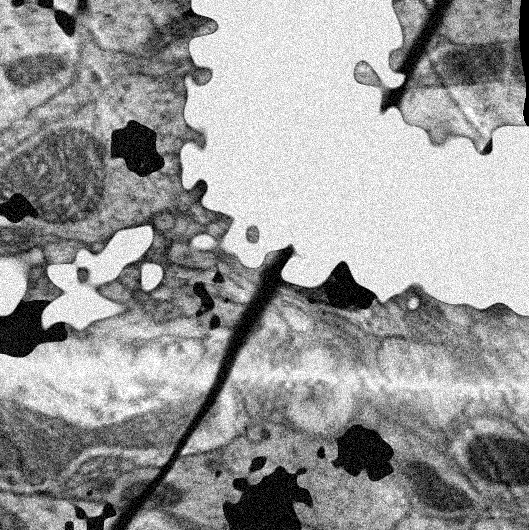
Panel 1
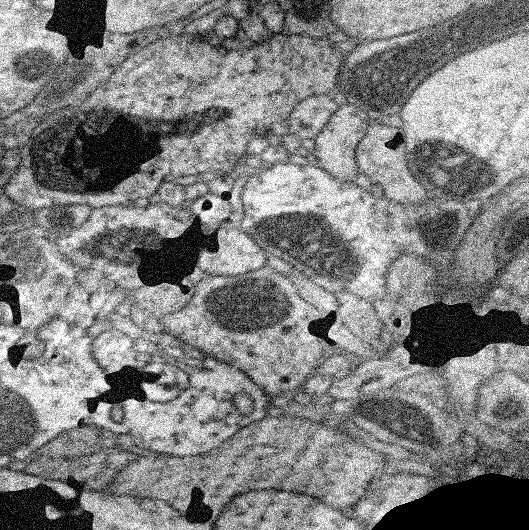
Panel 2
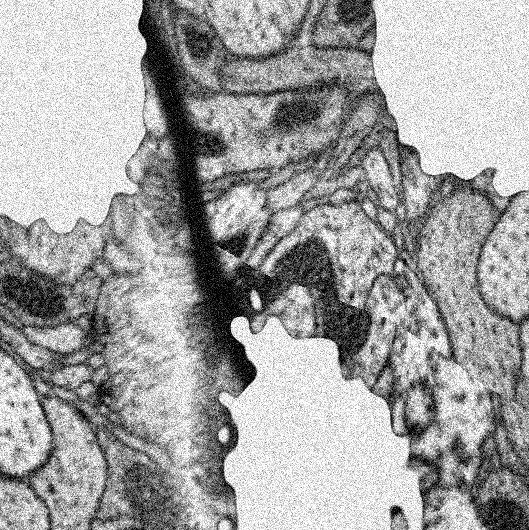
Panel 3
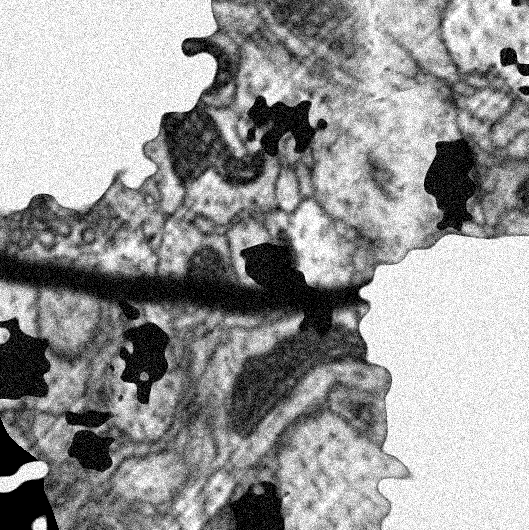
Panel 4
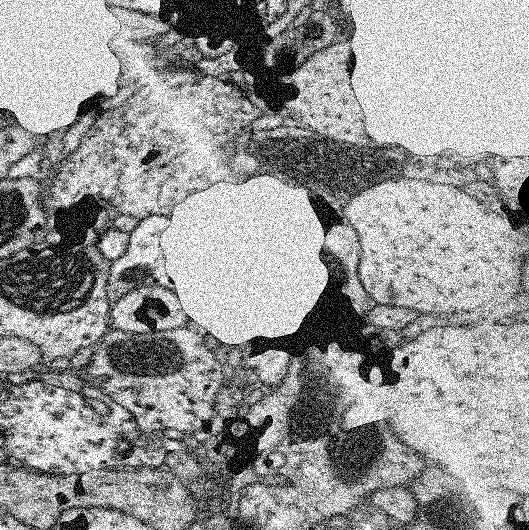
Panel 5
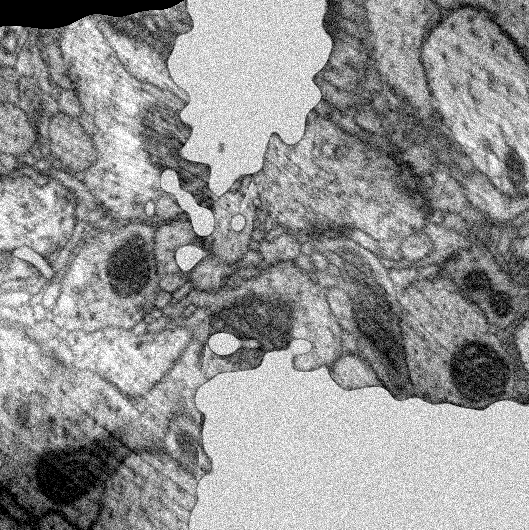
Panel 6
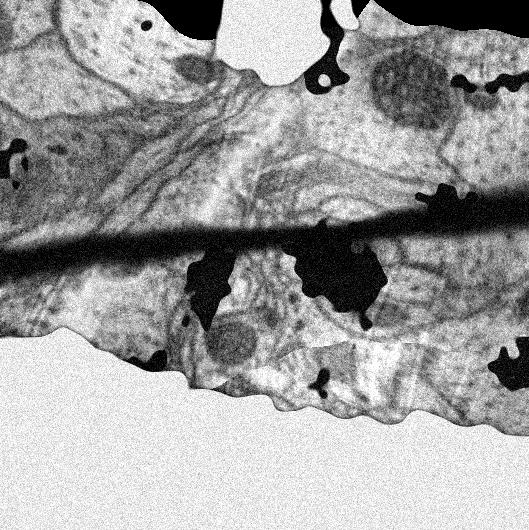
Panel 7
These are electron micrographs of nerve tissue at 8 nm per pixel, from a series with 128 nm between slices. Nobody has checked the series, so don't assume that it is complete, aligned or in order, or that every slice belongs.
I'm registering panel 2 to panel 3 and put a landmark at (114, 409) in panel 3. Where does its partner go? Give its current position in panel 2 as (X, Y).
(167, 45)

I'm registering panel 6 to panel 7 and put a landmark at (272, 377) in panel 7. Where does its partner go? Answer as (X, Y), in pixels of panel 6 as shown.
(82, 277)

